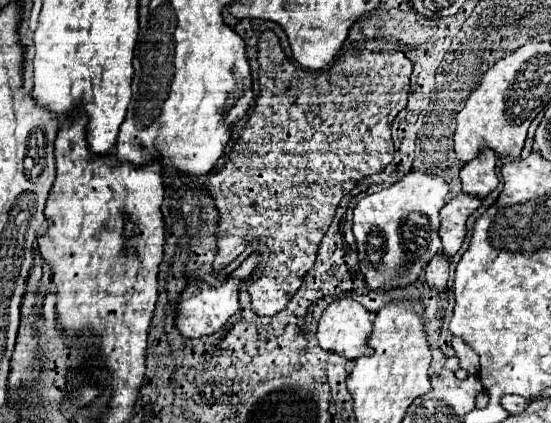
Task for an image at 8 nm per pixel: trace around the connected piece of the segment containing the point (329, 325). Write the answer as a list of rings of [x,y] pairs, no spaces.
[[[350,297],[332,301],[318,321],[318,345],[326,351],[344,355],[346,359],[358,359],[370,353],[366,337],[370,335],[370,313]]]

